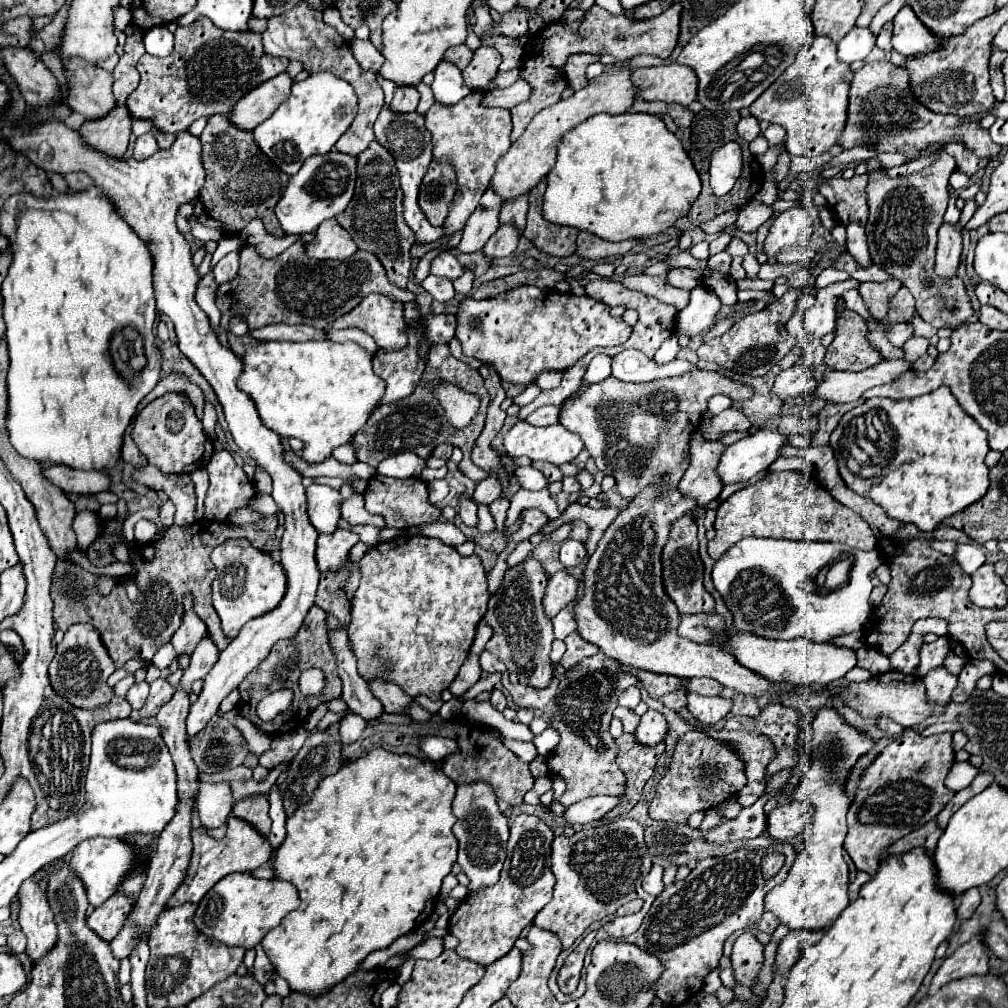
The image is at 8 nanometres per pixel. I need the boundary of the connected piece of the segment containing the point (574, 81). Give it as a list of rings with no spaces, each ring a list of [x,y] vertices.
[[[570,55],[568,63],[566,63],[566,75],[570,79],[572,89],[582,89],[588,85],[588,77],[586,77],[586,67],[590,63],[596,63],[598,55]]]

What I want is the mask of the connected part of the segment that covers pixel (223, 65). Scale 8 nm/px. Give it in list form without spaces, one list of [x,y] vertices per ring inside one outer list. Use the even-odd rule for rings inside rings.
[[[200,17],[188,27],[178,27],[174,37],[174,51],[166,59],[148,53],[140,57],[138,71],[142,79],[126,101],[134,119],[150,119],[162,133],[176,135],[200,117],[230,113],[240,97],[284,73],[288,65],[284,57],[270,57],[262,51],[262,35],[252,31],[224,31],[206,17]]]

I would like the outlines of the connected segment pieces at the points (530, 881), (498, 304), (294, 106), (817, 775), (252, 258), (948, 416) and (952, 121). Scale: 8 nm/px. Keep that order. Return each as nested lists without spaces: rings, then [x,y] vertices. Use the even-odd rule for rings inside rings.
[[[520,813],[510,829],[508,859],[496,885],[468,895],[456,913],[450,917],[450,933],[458,937],[456,953],[468,961],[488,967],[496,959],[504,957],[522,929],[530,925],[536,913],[552,899],[554,875],[550,871],[550,843],[554,839],[552,829],[538,817]]]
[[[522,285],[508,293],[496,295],[492,299],[474,301],[466,297],[458,309],[458,329],[456,337],[462,343],[466,357],[476,357],[482,363],[494,365],[502,381],[512,385],[530,385],[534,377],[544,369],[568,369],[592,347],[616,347],[630,337],[632,327],[628,327],[622,317],[612,317],[610,307],[594,301],[592,297],[576,297],[572,293],[560,293],[554,289],[538,289],[534,285]]]
[[[316,73],[294,83],[290,97],[254,131],[254,141],[270,161],[288,175],[300,171],[302,163],[312,155],[330,153],[336,141],[346,133],[356,117],[358,101],[350,83],[332,73]]]
[[[820,707],[816,711],[810,727],[812,727],[812,737],[810,737],[810,745],[808,745],[808,771],[802,775],[800,785],[796,787],[796,791],[792,795],[794,801],[808,803],[814,807],[814,815],[812,815],[810,827],[808,827],[810,833],[804,839],[806,851],[802,851],[796,857],[788,877],[764,897],[764,907],[768,911],[772,911],[780,919],[780,923],[786,923],[790,929],[806,929],[806,927],[822,929],[824,925],[832,923],[850,903],[850,899],[848,899],[848,865],[842,857],[842,853],[844,853],[842,843],[846,837],[846,813],[850,809],[850,799],[846,797],[844,789],[846,789],[848,773],[856,765],[858,757],[868,753],[876,743],[868,733],[862,733],[854,725],[846,723],[846,719],[840,717],[834,707]]]
[[[298,241],[274,259],[258,257],[252,247],[240,249],[240,273],[234,281],[220,285],[216,293],[216,305],[222,311],[220,327],[224,331],[228,329],[232,315],[242,315],[251,330],[270,323],[302,323],[316,329],[326,329],[374,291],[386,295],[392,301],[414,301],[414,293],[402,291],[388,281],[386,271],[376,255],[356,251],[352,259],[316,261],[306,257],[304,243]]]
[[[940,387],[932,393],[914,397],[910,401],[892,401],[892,399],[880,399],[880,397],[868,399],[844,415],[844,419],[840,421],[840,425],[836,427],[836,431],[830,437],[830,445],[834,447],[834,451],[838,451],[836,455],[840,459],[840,465],[838,465],[840,477],[852,491],[856,491],[862,497],[870,497],[874,503],[878,503],[886,511],[886,515],[890,519],[898,519],[902,523],[912,523],[920,531],[932,533],[946,517],[960,513],[968,505],[980,501],[986,495],[988,485],[990,485],[988,467],[984,465],[984,457],[990,451],[986,433],[984,433],[984,429],[980,429],[980,425],[976,425],[976,421],[972,421],[972,417],[968,417],[964,413],[964,409],[960,409],[956,397],[952,397],[948,387]],[[862,417],[864,417],[864,425],[870,423],[872,429],[878,433],[876,441],[872,441],[872,443],[880,449],[880,457],[886,459],[886,465],[880,471],[880,479],[878,477],[862,479],[858,475],[850,473],[846,467],[846,461],[842,457],[842,451],[840,451],[846,429],[850,429],[850,425]]]
[[[890,61],[884,63],[866,63],[862,69],[854,73],[850,81],[850,97],[848,97],[848,121],[844,133],[840,135],[838,145],[844,149],[852,149],[858,145],[872,147],[878,153],[902,153],[914,157],[918,151],[926,149],[934,141],[942,141],[952,135],[960,135],[962,143],[976,157],[998,157],[1000,145],[990,139],[990,133],[980,129],[978,123],[964,123],[958,127],[960,117],[954,115],[936,115],[920,105],[912,93],[908,83],[908,71],[904,67],[896,67]]]

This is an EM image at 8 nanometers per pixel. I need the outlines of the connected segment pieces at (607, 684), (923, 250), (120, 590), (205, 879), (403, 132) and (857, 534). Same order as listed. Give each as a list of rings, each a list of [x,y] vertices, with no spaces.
[[[486,651],[480,655],[480,665],[486,673],[498,671],[502,674],[500,683],[512,695],[516,707],[538,709],[546,713],[548,719],[552,719],[552,727],[560,733],[560,743],[546,757],[546,765],[552,779],[562,779],[566,783],[566,791],[560,797],[560,803],[564,807],[592,795],[624,795],[626,777],[624,771],[616,765],[616,743],[608,727],[612,721],[612,711],[618,705],[618,695],[630,685],[636,685],[636,677],[620,673],[620,663],[608,659],[602,651],[598,651],[594,657],[586,657],[584,661],[568,669],[562,677],[556,675],[546,689],[532,689],[520,683],[510,683],[504,663],[498,661],[495,655],[488,655]]]
[[[940,153],[934,161],[918,173],[892,179],[884,173],[880,159],[868,163],[868,205],[870,217],[866,223],[868,251],[872,263],[886,273],[898,277],[902,285],[910,289],[916,299],[918,315],[936,329],[958,329],[972,317],[970,297],[960,277],[936,277],[934,273],[934,249],[938,227],[948,207],[948,179],[956,167],[956,161],[948,153]]]
[[[264,515],[256,523],[243,525],[229,525],[224,521],[210,521],[200,519],[194,521],[192,527],[178,527],[172,525],[164,537],[156,543],[144,543],[134,545],[124,539],[124,543],[130,549],[130,565],[132,573],[128,575],[130,581],[134,581],[140,589],[140,595],[136,601],[130,601],[124,589],[124,581],[118,581],[110,595],[98,593],[98,577],[90,575],[86,569],[72,561],[58,561],[52,575],[52,601],[54,601],[54,621],[58,623],[60,631],[66,631],[74,623],[88,623],[96,631],[100,631],[102,645],[106,645],[108,655],[112,657],[116,667],[122,667],[128,659],[140,659],[148,665],[152,663],[154,653],[170,643],[172,633],[180,627],[180,621],[184,617],[184,611],[178,611],[182,607],[184,595],[192,595],[194,599],[194,613],[206,623],[208,633],[212,641],[216,643],[218,651],[224,647],[224,641],[230,641],[224,637],[220,629],[218,613],[212,607],[210,597],[210,585],[214,581],[214,565],[210,561],[210,553],[214,547],[222,545],[228,539],[247,538],[254,547],[260,547],[266,553],[278,551],[280,541],[276,539],[276,517]]]
[[[230,817],[228,825],[226,825],[226,835],[224,839],[212,839],[204,827],[194,829],[192,831],[192,857],[190,857],[190,865],[188,865],[188,873],[180,885],[180,889],[176,889],[176,893],[168,899],[168,907],[176,907],[176,905],[184,905],[184,903],[198,903],[222,877],[230,875],[230,873],[250,873],[254,869],[258,869],[262,863],[266,863],[272,855],[272,847],[268,843],[268,839],[264,839],[256,829],[252,829],[252,825],[248,825],[242,819]]]
[[[382,107],[376,123],[374,123],[376,141],[384,145],[396,159],[396,167],[400,171],[400,185],[404,191],[404,221],[416,235],[418,245],[434,243],[442,235],[442,227],[432,227],[424,213],[418,207],[418,185],[432,161],[432,137],[424,125],[424,117],[418,113],[392,113],[388,107]]]
[[[796,471],[768,473],[754,485],[748,485],[718,507],[714,523],[716,537],[708,541],[708,553],[718,559],[734,543],[744,537],[774,537],[794,541],[834,541],[844,543],[860,551],[876,549],[876,539],[870,525],[852,509],[840,505],[814,477],[804,477]]]

